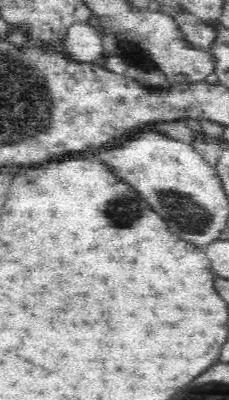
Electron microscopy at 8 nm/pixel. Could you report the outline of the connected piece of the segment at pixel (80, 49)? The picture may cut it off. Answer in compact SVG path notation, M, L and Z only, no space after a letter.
M88 23L71 25L62 44L63 50L72 55L74 60L87 63L102 62L101 34Z

